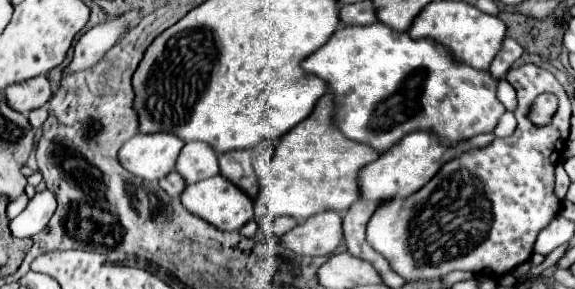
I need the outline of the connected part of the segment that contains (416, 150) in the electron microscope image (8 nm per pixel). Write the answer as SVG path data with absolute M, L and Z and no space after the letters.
M414 131L410 135L406 135L400 143L396 143L396 147L392 147L390 151L382 153L382 157L378 157L374 163L368 163L366 167L362 167L358 171L358 187L360 187L360 199L362 201L376 201L376 203L384 203L390 201L394 197L404 199L412 193L416 193L416 189L422 189L438 171L440 167L462 155L464 151L470 149L480 149L488 143L492 143L494 133L484 133L484 135L476 135L472 139L466 139L454 147L444 147L436 141L434 135L426 133L426 131Z

